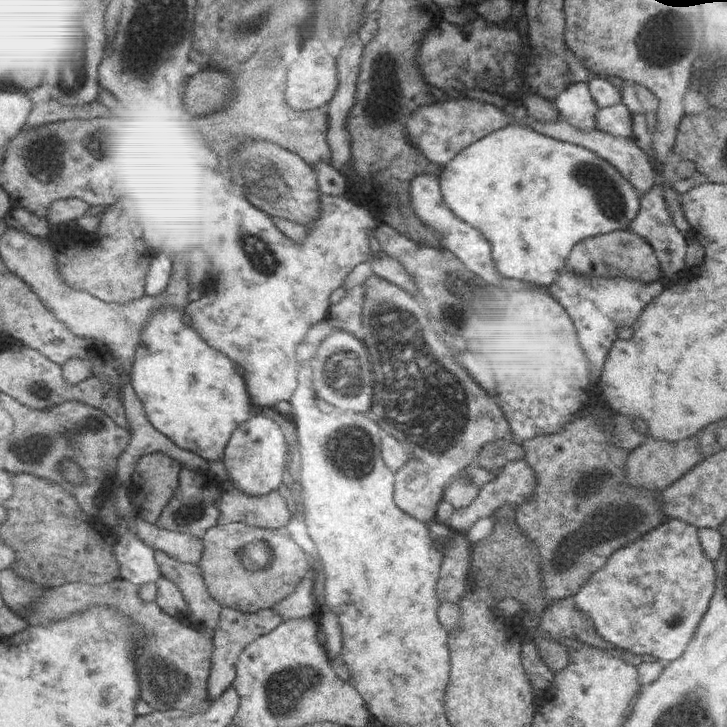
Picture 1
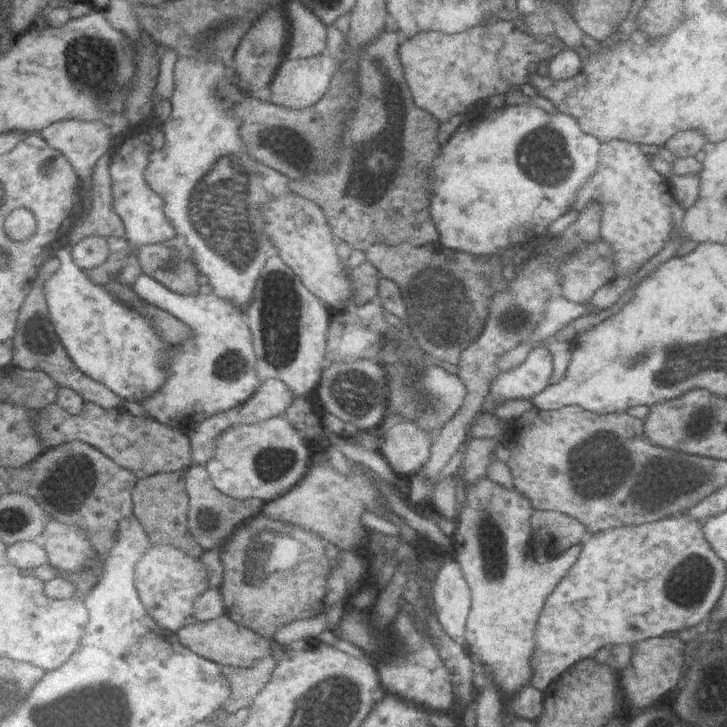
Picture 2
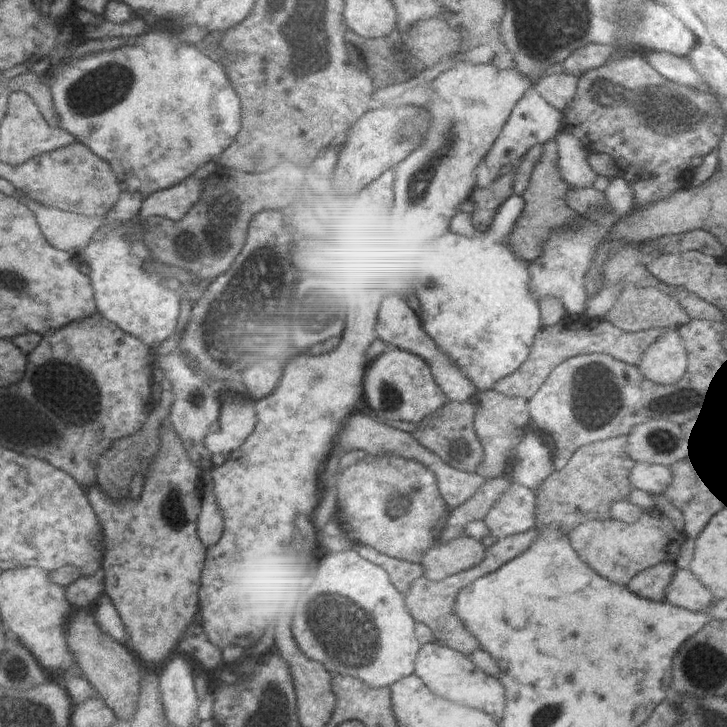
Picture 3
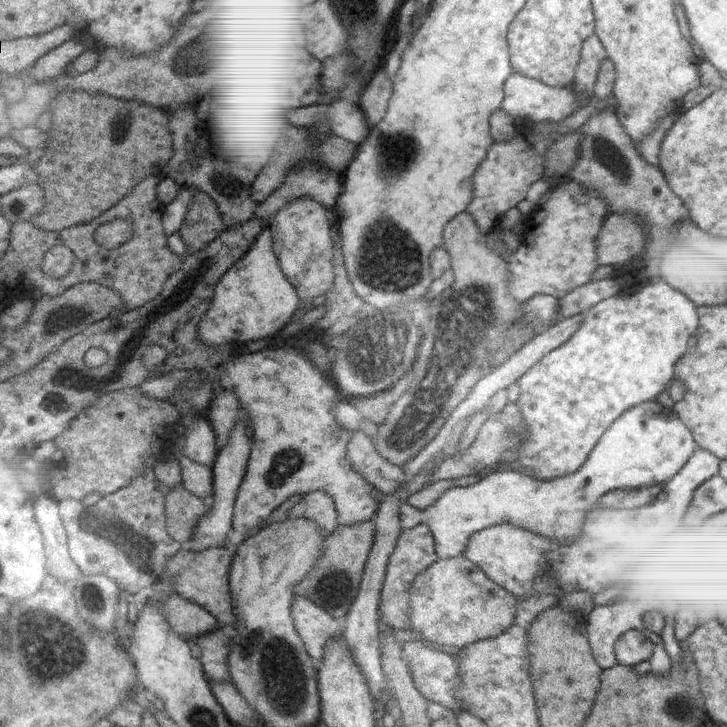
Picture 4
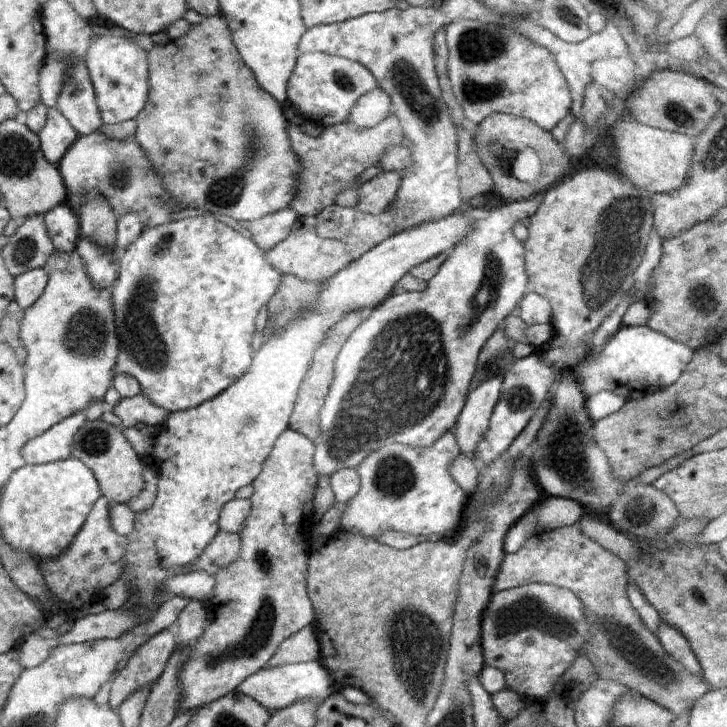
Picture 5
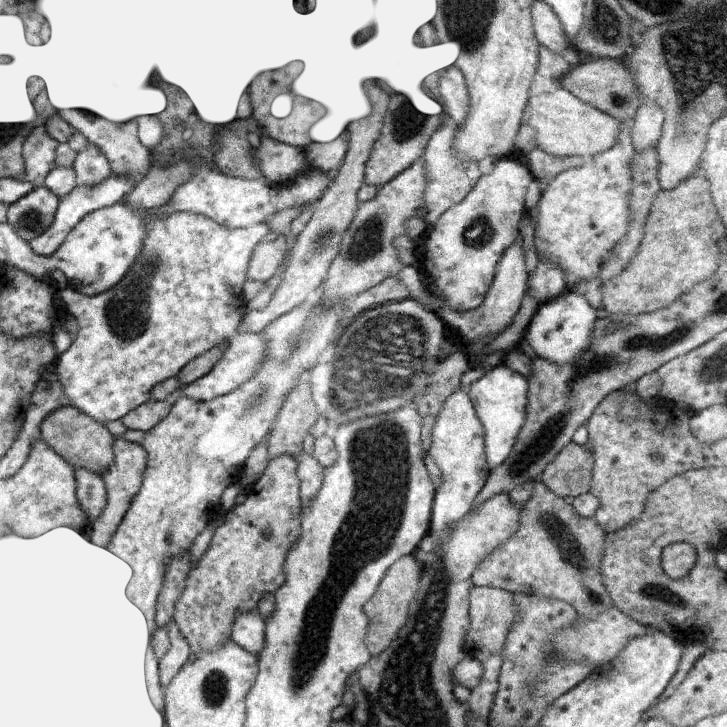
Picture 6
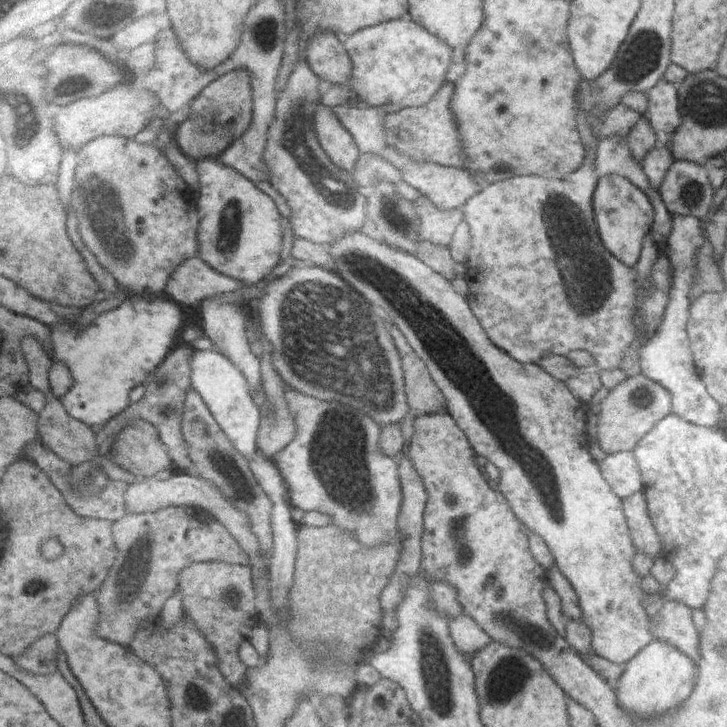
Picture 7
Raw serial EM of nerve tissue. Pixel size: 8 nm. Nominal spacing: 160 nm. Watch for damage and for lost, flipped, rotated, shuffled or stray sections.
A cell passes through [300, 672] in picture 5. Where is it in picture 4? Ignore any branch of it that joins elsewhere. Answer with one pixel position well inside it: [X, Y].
[526, 99]

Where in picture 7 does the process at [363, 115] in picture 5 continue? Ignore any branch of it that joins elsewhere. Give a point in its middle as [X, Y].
[327, 55]

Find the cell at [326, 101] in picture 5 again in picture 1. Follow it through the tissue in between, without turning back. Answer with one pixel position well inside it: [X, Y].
[438, 131]

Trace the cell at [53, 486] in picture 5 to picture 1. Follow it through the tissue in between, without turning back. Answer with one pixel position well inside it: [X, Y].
[648, 596]

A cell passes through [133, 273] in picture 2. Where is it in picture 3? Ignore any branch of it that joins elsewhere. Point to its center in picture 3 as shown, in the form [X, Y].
[532, 122]

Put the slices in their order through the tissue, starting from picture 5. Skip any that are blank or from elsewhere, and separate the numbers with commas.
5, 7, 6, 4, 1, 3, 2

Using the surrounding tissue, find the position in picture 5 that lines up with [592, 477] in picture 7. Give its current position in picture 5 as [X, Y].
[135, 512]

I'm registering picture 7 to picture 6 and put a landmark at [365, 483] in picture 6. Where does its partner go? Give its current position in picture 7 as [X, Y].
[361, 455]

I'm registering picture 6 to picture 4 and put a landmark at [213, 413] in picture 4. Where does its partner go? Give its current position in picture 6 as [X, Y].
[536, 280]

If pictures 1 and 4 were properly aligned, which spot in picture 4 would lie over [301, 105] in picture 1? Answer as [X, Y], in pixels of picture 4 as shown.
[330, 615]

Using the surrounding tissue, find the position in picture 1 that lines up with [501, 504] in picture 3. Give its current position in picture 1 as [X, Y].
[157, 553]

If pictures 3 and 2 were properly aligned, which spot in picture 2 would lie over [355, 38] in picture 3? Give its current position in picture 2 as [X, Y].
[296, 117]

